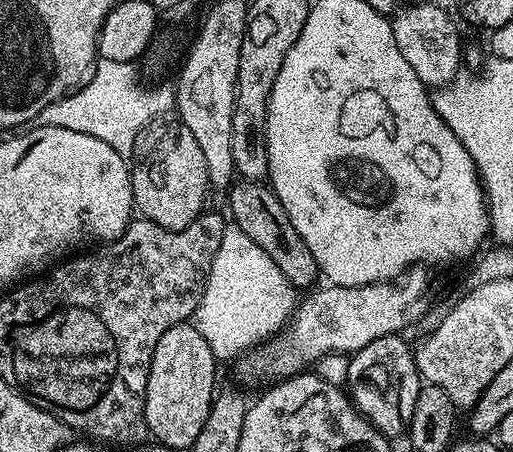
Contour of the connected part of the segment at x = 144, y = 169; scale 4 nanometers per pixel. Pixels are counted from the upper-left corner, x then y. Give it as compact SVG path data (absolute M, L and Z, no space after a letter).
M184 125L175 134L166 134L154 146L150 162L133 163L132 196L134 210L141 217L160 224L160 228L183 230L198 221L206 202L206 190L211 189L208 168L204 164L204 152L196 145L192 132Z

